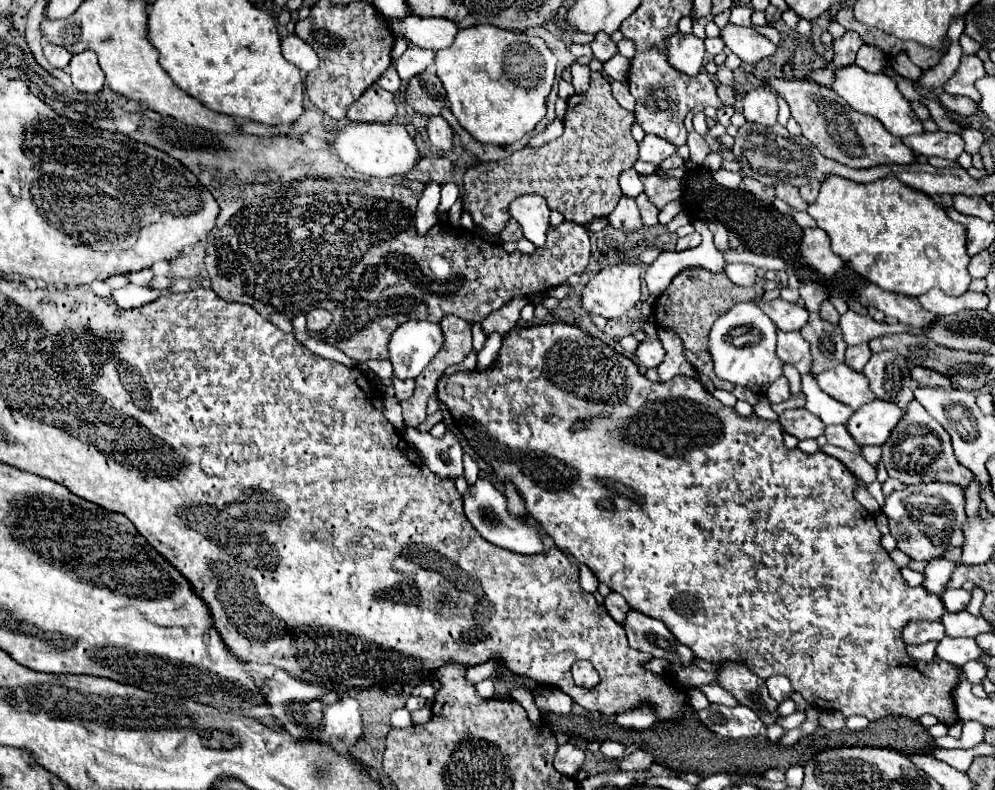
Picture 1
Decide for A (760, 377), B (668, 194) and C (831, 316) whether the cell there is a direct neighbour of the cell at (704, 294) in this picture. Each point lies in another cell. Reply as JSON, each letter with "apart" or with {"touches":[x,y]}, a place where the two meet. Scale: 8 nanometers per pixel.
{"A":{"touches":[709,331]},"B":"apart","C":"apart"}

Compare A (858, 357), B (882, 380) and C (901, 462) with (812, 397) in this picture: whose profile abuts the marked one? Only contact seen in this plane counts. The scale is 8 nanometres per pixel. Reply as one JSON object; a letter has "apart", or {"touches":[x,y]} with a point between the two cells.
{"A":"apart","B":"apart","C":"apart"}

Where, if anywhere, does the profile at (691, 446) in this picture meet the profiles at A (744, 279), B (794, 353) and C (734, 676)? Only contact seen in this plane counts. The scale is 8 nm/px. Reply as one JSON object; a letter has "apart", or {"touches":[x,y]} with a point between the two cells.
{"A":"apart","B":"apart","C":{"touches":[746,667]}}

